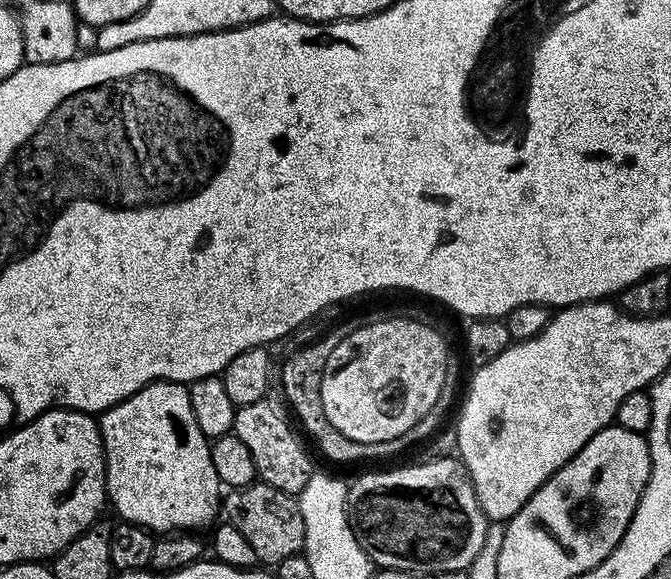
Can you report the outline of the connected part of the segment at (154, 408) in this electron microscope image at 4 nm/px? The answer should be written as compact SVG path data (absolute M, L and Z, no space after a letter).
M156 380L152 384L147 384L130 398L126 398L109 408L107 412L99 417L98 423L102 434L102 442L104 443L104 461L106 462L106 474L108 475L108 500L111 507L112 504L116 507L116 512L120 515L119 519L121 521L142 526L153 534L176 534L181 530L200 530L196 528L204 527L207 529L217 519L217 517L215 518L216 512L218 516L222 508L222 485L218 478L218 470L214 470L209 437L204 436L202 430L198 430L198 418L194 418L194 406L190 406L190 394L183 383L174 380Z

